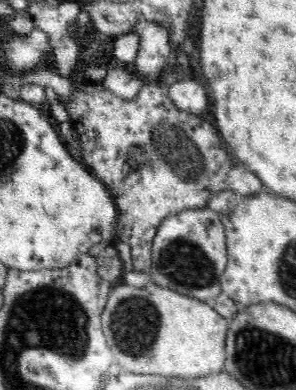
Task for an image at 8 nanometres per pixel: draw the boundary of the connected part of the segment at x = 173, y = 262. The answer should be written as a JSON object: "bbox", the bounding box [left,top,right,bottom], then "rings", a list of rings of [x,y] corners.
{"bbox":[150,206,226,302],"rings":[[[206,206],[167,216],[152,246],[150,282],[184,296],[210,302],[222,293],[221,275],[226,268],[226,236],[221,214]]]}

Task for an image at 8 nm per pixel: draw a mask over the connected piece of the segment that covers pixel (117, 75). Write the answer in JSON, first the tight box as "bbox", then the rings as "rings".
{"bbox":[102,64,145,100],"rings":[[[113,64],[107,69],[107,74],[102,81],[104,87],[124,100],[134,100],[145,83],[145,80],[130,66],[120,69]]]}

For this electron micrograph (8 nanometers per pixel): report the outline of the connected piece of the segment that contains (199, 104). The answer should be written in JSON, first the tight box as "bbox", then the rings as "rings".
{"bbox":[167,79,208,114],"rings":[[[194,79],[178,80],[167,87],[168,97],[180,111],[202,114],[208,108],[208,96],[204,86]]]}

